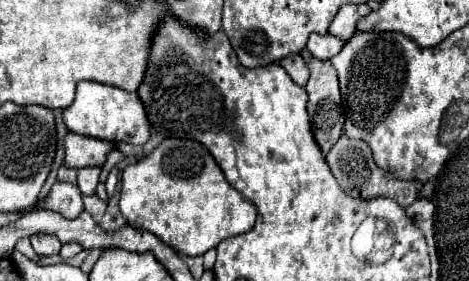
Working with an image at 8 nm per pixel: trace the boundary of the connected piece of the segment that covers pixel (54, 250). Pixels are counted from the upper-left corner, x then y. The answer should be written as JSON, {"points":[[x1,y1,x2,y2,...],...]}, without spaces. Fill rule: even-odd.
{"points":[[43,235,31,237,31,245,37,255,57,255,61,249,61,243,57,241,57,237,43,237]]}

